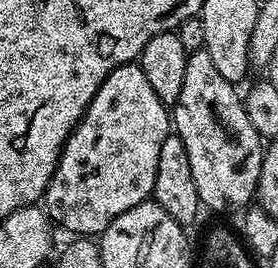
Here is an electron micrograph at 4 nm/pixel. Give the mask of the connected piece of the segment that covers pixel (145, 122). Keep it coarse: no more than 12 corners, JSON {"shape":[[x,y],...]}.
{"shape":[[140,63],[107,74],[43,208],[93,238],[150,199],[170,109]]}

